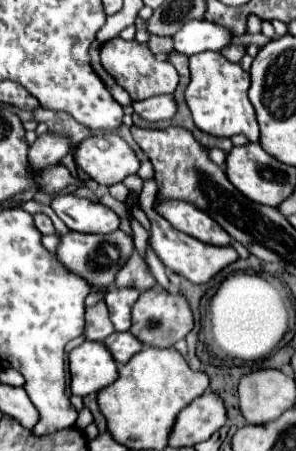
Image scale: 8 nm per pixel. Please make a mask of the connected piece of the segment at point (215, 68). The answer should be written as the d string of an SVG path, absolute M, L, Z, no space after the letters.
M207 51L189 57L191 81L185 91L185 101L191 109L195 125L215 137L245 135L250 142L259 141L259 125L255 109L247 97L251 75L241 69L239 63L227 61L219 51Z

